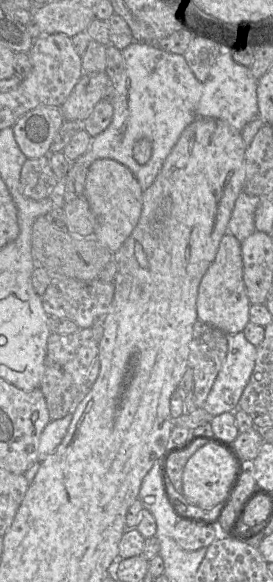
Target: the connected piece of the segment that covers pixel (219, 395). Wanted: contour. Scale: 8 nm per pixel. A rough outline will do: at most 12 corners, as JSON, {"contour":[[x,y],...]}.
{"contour":[[243,332],[228,352],[204,403],[214,417],[237,410],[257,347]]}

